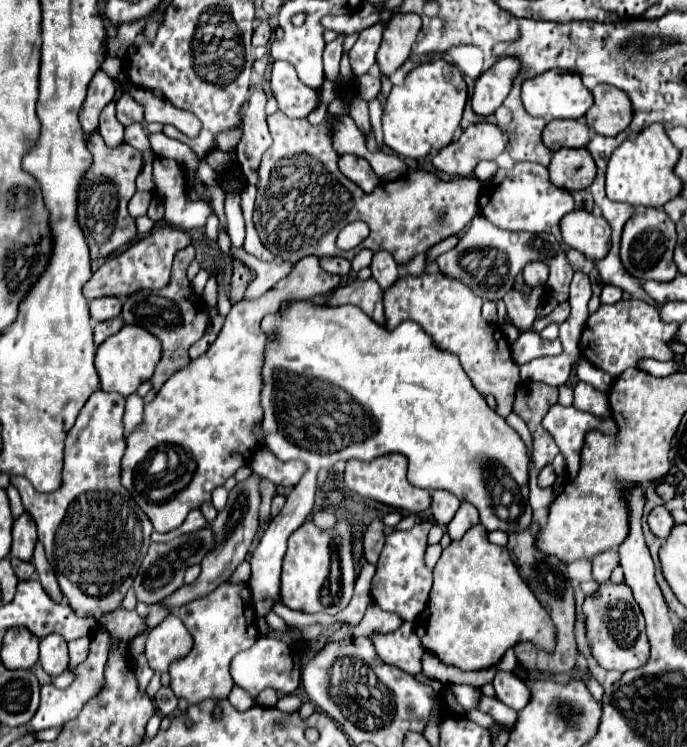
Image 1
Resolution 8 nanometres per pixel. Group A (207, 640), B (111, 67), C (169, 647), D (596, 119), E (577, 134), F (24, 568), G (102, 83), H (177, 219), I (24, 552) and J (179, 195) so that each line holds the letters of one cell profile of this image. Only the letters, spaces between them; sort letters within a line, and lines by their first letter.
A
B
C
D
E
F
G
H J
I

